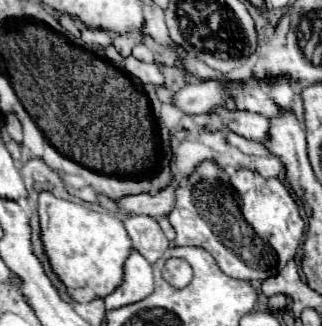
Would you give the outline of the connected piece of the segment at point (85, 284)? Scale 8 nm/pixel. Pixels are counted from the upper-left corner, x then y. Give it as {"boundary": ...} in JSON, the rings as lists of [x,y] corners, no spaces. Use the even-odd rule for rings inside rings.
{"boundary":[[[53,193],[39,195],[41,239],[55,273],[67,285],[69,295],[79,303],[105,299],[123,281],[123,265],[133,253],[131,237],[117,215],[97,213],[87,205],[65,201]]]}

